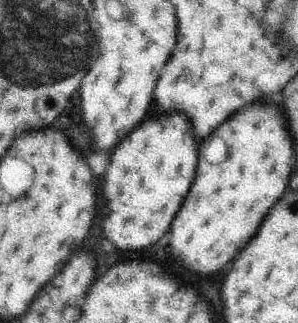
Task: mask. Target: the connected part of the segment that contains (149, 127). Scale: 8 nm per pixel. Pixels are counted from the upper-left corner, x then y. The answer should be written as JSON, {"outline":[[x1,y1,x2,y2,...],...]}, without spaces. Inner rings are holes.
{"outline":[[184,112,148,118,116,146,110,160,104,176,104,200,110,210,102,222,104,236,122,252,144,252,170,228,192,186,198,164,192,120]]}

